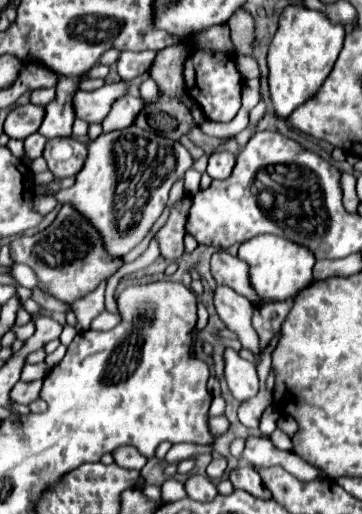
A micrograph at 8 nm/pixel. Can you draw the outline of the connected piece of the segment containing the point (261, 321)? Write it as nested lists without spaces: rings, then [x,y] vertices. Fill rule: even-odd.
[[[286,300],[284,304],[268,304],[254,310],[252,326],[256,328],[260,336],[260,356],[262,350],[272,342],[272,338],[280,332],[280,326],[284,324],[288,312],[292,308],[292,300]]]

